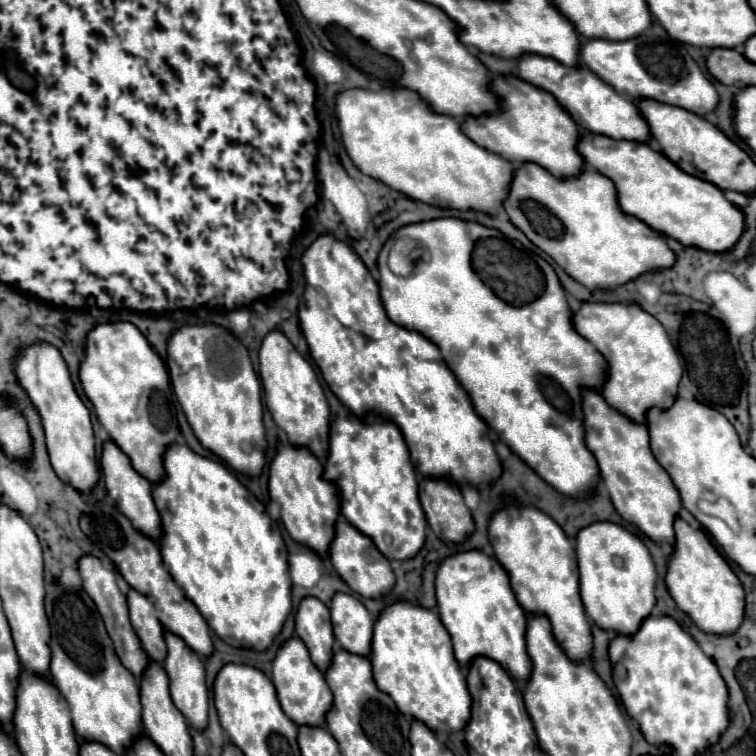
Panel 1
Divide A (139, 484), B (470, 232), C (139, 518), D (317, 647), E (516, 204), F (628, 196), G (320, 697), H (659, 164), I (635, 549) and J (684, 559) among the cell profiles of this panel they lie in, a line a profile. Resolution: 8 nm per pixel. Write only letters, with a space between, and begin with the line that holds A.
A C
B
D
E
F H
G
I
J

